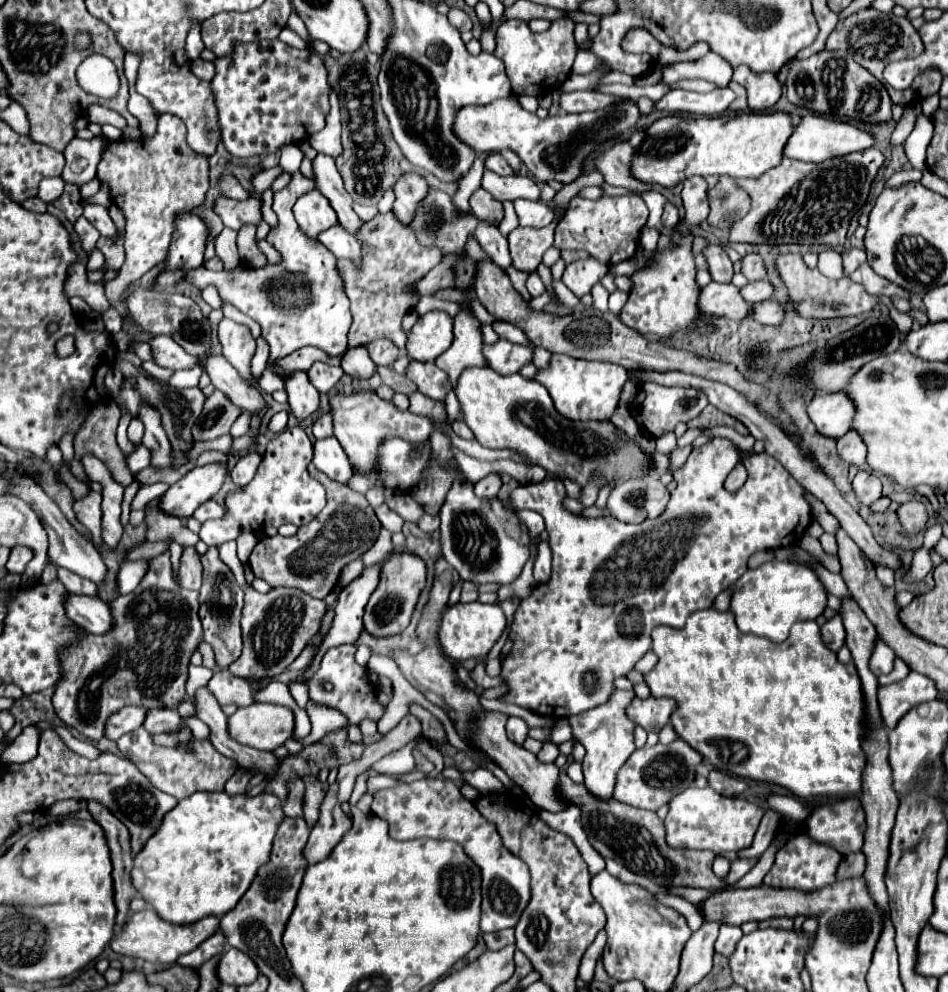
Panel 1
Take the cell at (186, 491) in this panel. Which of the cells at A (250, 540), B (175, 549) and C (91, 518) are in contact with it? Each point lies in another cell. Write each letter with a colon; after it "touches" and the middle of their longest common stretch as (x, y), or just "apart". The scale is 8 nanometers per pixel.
A: apart
B: apart
C: apart

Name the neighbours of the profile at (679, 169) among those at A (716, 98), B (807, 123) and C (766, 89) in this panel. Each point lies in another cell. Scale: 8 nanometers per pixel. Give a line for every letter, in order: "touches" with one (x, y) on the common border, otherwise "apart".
A: touches (696, 116)
B: touches (788, 139)
C: touches (759, 112)

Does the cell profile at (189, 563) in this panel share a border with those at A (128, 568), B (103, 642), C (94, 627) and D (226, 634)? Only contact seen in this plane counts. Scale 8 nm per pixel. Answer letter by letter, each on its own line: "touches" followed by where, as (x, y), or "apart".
A: apart
B: touches (185, 588)
C: apart
D: touches (202, 572)

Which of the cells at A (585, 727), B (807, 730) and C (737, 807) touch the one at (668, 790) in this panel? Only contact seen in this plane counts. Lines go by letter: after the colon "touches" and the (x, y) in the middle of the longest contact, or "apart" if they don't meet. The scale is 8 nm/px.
A: touches (618, 771)
B: touches (692, 747)
C: touches (679, 792)

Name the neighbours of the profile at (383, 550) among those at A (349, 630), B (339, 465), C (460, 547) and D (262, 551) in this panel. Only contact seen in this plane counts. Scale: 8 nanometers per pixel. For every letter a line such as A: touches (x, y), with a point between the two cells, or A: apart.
A: touches (381, 560)
B: apart
C: apart
D: touches (373, 544)

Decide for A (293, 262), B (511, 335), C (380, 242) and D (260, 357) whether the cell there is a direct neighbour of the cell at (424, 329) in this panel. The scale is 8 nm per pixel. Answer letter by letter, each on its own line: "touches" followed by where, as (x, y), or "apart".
A: apart
B: apart
C: touches (406, 341)
D: apart

